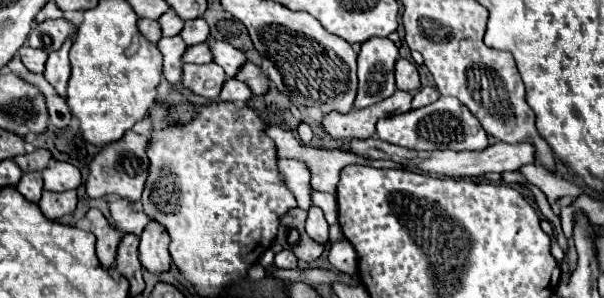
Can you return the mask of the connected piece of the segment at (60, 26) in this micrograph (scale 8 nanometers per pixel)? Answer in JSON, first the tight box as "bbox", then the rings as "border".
{"bbox":[29,18,73,54],"border":[[[65,18],[59,20],[45,20],[41,24],[35,24],[31,34],[29,34],[29,46],[31,48],[41,48],[47,54],[61,48],[65,42],[65,36],[73,32],[73,24]]]}

